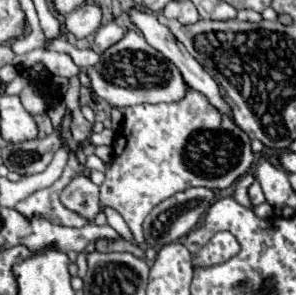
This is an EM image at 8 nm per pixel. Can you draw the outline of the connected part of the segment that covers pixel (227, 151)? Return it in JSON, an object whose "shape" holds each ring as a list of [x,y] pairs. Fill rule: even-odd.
{"shape":[[[194,89],[178,103],[126,107],[124,125],[114,137],[112,151],[112,163],[100,185],[100,203],[114,207],[124,217],[140,247],[144,247],[142,221],[158,203],[190,187],[226,189],[246,175],[254,161],[250,137],[230,115],[222,115]]]}

